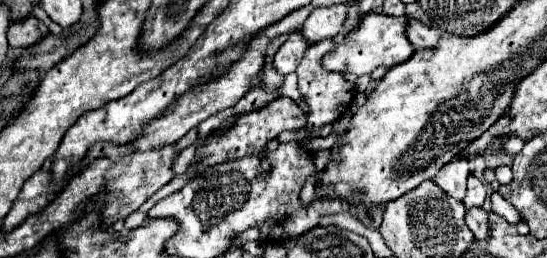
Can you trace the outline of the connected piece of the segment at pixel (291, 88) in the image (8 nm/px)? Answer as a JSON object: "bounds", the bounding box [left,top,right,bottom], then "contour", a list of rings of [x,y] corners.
{"bounds":[280,72,310,114],"contour":[[[295,72],[290,73],[285,77],[285,80],[280,88],[280,95],[293,99],[305,114],[310,111],[309,106],[301,99],[298,90],[298,78]]]}

